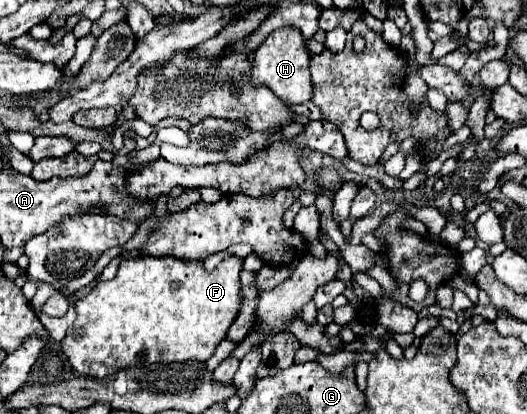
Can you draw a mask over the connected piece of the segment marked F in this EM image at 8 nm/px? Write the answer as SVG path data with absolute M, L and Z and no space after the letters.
M137 256L137 258L129 258L123 260L119 266L119 272L113 280L107 282L99 282L83 300L77 302L75 310L77 310L77 318L75 322L67 328L67 334L63 338L63 354L67 356L69 364L73 366L73 370L77 370L81 376L89 376L89 378L107 378L107 376L115 376L119 370L127 370L127 368L143 368L143 366L151 366L157 362L163 364L171 364L171 362L187 362L187 360L197 360L197 362L205 362L215 354L217 344L225 338L227 328L231 326L231 322L235 320L239 306L241 306L241 294L239 294L239 272L241 272L241 258L237 256L229 256L225 260L221 260L217 264L215 270L207 272L201 262L189 262L189 260L181 260L175 256Z

